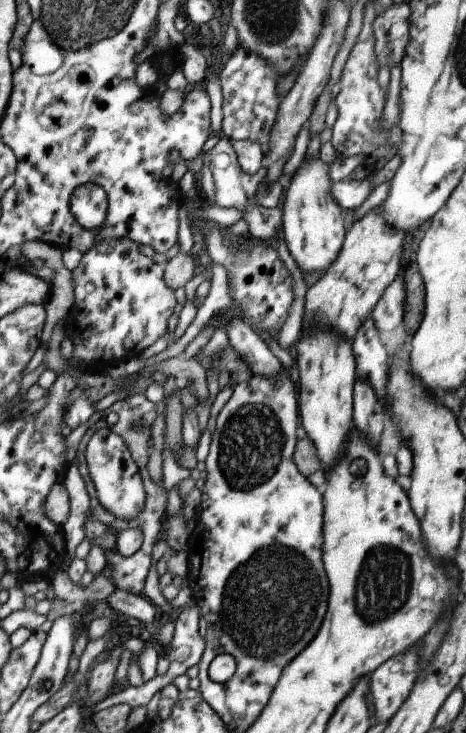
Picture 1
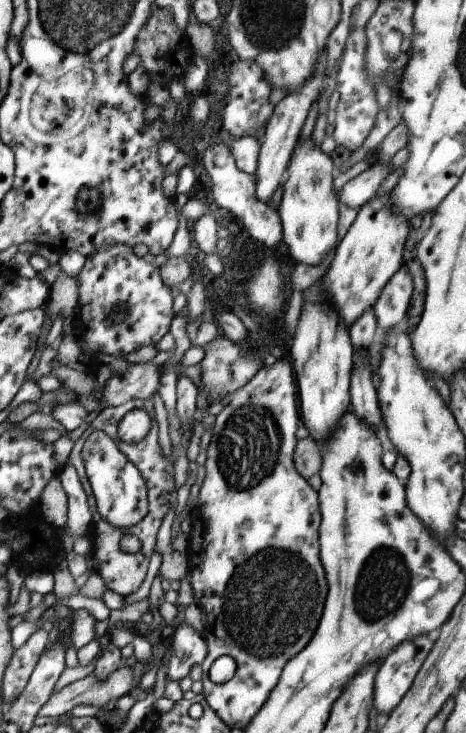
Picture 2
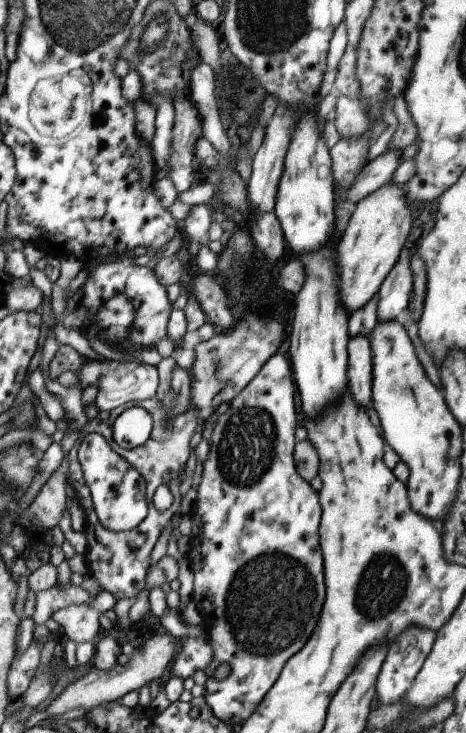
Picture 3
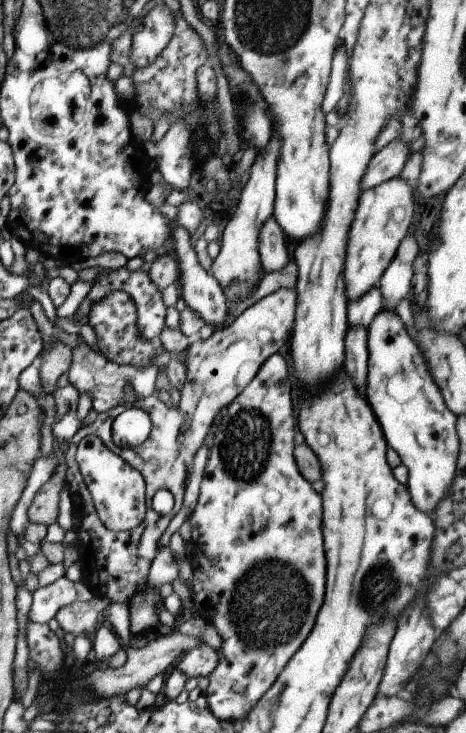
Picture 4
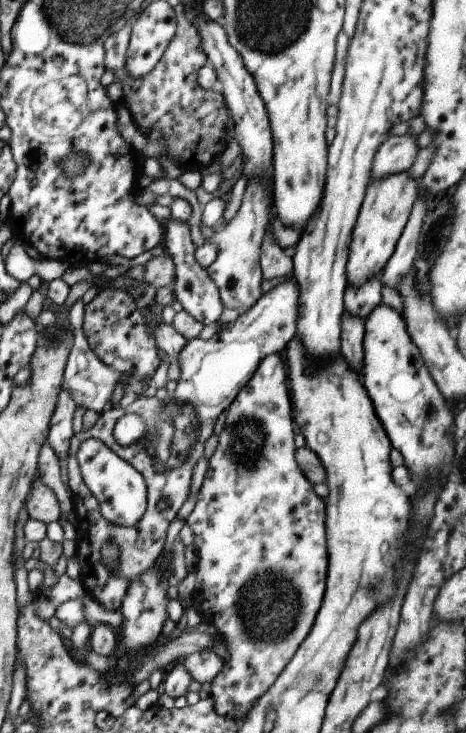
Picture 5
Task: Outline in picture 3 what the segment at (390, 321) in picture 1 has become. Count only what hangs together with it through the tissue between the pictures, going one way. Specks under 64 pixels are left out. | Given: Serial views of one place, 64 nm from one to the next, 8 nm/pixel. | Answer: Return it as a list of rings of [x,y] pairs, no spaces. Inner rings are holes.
[[[401,247],[395,264],[387,272],[378,288],[378,303],[376,306],[376,320],[398,320],[399,312],[405,307],[411,293],[411,271],[409,270],[409,256],[413,249]]]

